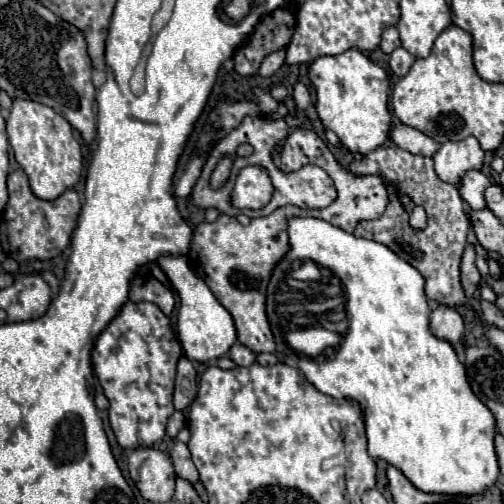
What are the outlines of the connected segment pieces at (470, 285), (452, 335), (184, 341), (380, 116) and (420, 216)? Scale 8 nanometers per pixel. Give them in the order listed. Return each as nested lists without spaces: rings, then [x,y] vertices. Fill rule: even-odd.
[[[466,244],[466,250],[464,250],[464,256],[462,256],[462,264],[460,264],[460,272],[462,272],[464,292],[466,292],[468,298],[472,298],[472,294],[480,286],[480,272],[476,268],[476,250],[474,250],[474,244]]]
[[[438,306],[436,310],[432,310],[430,330],[436,338],[442,338],[442,340],[454,344],[464,334],[464,322],[462,322],[462,316],[454,308]]]
[[[162,256],[158,260],[160,268],[172,280],[178,296],[180,296],[180,310],[178,310],[178,338],[188,358],[198,362],[212,362],[226,354],[230,346],[236,342],[236,328],[232,322],[230,312],[216,300],[210,288],[190,270],[188,260],[184,256]]]
[[[348,50],[348,52],[338,54],[338,56],[322,56],[322,58],[314,60],[312,66],[310,66],[308,76],[316,86],[316,94],[318,94],[316,110],[318,110],[318,116],[322,120],[324,128],[336,132],[340,144],[344,146],[344,154],[368,154],[374,148],[384,144],[384,140],[390,134],[390,124],[392,124],[392,116],[388,112],[390,86],[388,86],[386,72],[378,64],[368,60],[358,50]]]
[[[415,206],[410,217],[410,225],[417,230],[424,229],[427,224],[427,215],[421,206]]]

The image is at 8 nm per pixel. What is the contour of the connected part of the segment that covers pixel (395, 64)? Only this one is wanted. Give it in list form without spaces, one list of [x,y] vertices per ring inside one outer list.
[[[396,48],[396,50],[390,54],[390,68],[392,68],[392,72],[394,72],[396,76],[402,78],[402,76],[410,70],[410,66],[412,66],[414,60],[416,60],[416,58],[414,58],[408,50]]]

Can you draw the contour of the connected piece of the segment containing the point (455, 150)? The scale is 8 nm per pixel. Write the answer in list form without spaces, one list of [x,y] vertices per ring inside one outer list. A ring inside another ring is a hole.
[[[474,136],[460,142],[446,142],[434,154],[436,174],[448,184],[460,184],[468,170],[480,170],[484,164],[484,150]]]

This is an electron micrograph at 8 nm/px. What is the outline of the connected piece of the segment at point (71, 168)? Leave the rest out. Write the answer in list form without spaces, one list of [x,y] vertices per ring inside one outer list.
[[[14,100],[6,128],[14,158],[26,172],[34,196],[42,200],[56,200],[64,190],[76,186],[82,174],[82,148],[74,138],[68,120],[44,104]]]

